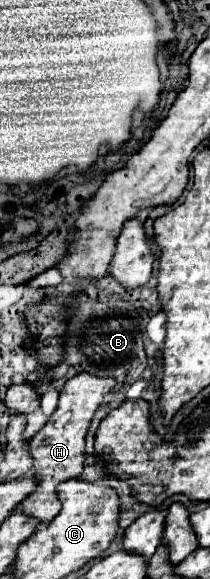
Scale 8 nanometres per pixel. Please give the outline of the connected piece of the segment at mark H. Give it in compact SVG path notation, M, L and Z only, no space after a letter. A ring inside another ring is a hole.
M80 371L66 381L56 411L52 413L50 421L42 427L42 431L30 441L30 453L34 457L34 469L40 477L40 483L28 499L20 503L20 509L26 515L32 515L40 521L52 521L60 513L60 499L56 495L56 487L72 477L82 475L84 469L84 449L86 449L86 433L96 409L102 405L104 397L116 387L116 379L112 377L98 377L88 375L88 371Z

